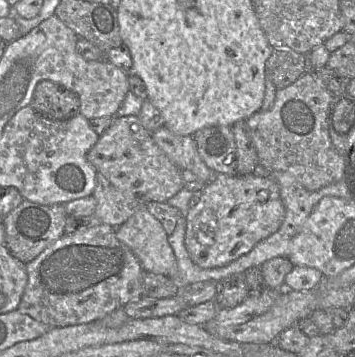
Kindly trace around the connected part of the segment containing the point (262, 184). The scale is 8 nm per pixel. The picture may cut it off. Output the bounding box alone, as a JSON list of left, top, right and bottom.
[185,174,285,268]

